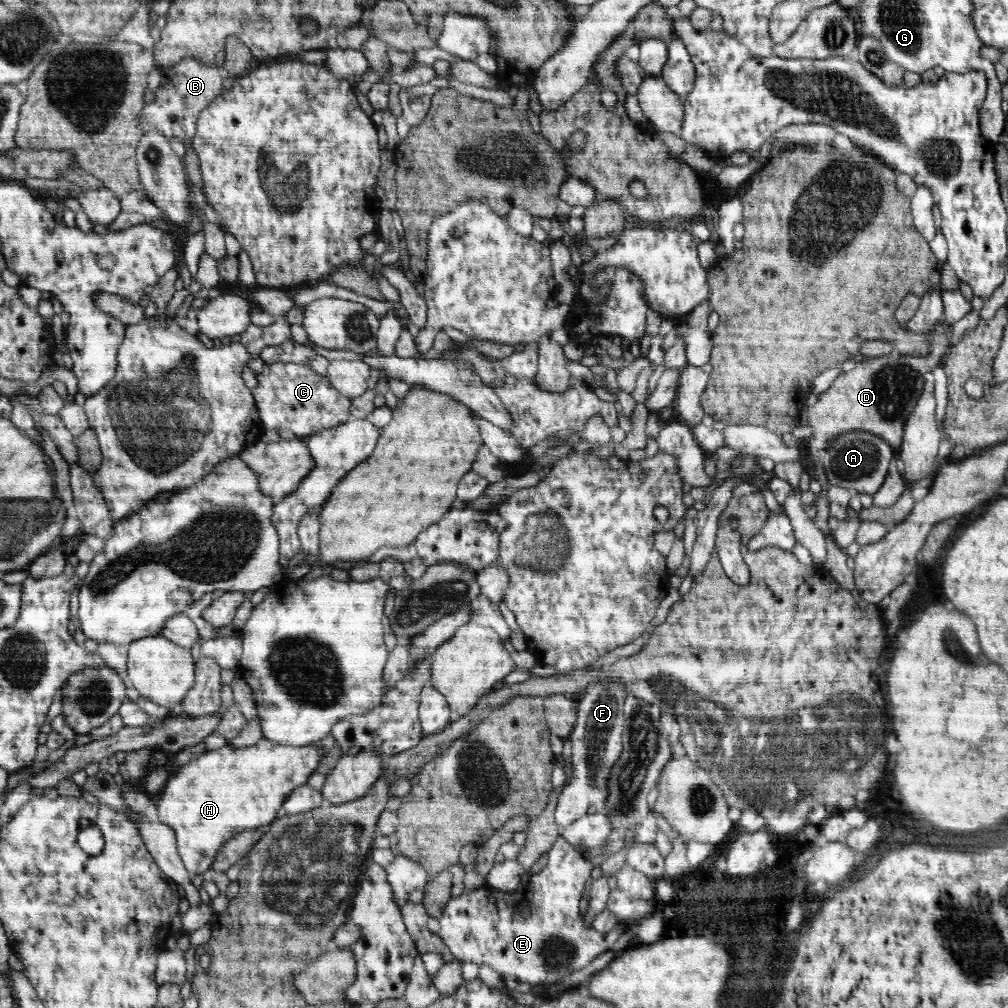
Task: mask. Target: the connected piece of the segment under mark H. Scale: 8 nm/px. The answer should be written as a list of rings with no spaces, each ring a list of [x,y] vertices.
[[[263,738],[249,747],[238,748],[226,744],[218,750],[205,751],[182,766],[176,776],[164,784],[160,799],[155,803],[155,810],[160,822],[176,831],[178,853],[188,873],[204,874],[208,868],[213,868],[217,852],[236,834],[244,830],[267,829],[279,818],[282,804],[290,792],[306,784],[308,776],[320,768],[322,755],[326,756],[326,752],[324,747],[318,748],[316,744],[290,746]]]

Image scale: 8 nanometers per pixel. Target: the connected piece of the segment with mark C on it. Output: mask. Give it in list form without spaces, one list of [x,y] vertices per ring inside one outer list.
[[[290,362],[265,364],[261,374],[256,374],[258,387],[252,391],[254,405],[265,428],[288,428],[296,437],[308,438],[324,429],[331,429],[354,418],[351,413],[351,400],[332,387],[327,377],[319,375],[309,365]]]

